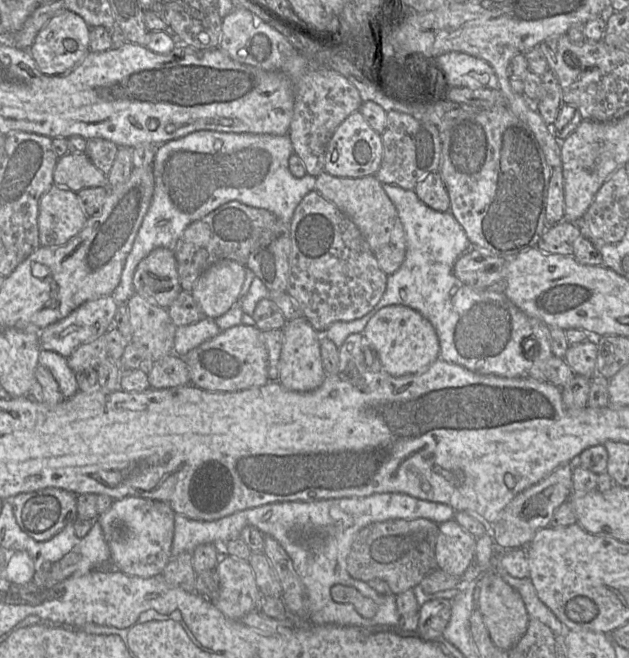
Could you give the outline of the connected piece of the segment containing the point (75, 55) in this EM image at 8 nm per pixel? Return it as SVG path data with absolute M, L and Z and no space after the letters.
M64 9L40 30L29 52L43 74L60 75L81 63L90 51L89 46L90 27L88 24L75 12Z

